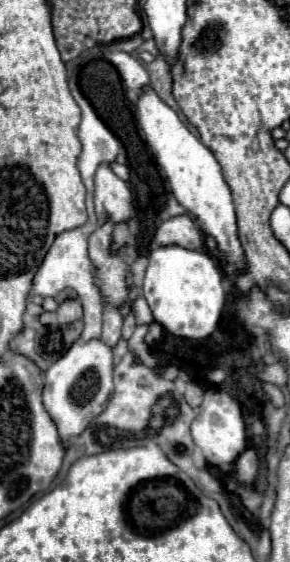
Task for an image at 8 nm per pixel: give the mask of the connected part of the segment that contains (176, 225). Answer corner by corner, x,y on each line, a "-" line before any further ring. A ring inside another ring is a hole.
177,215
163,221
155,231
157,245
181,245
185,249
203,249
203,233
189,215

